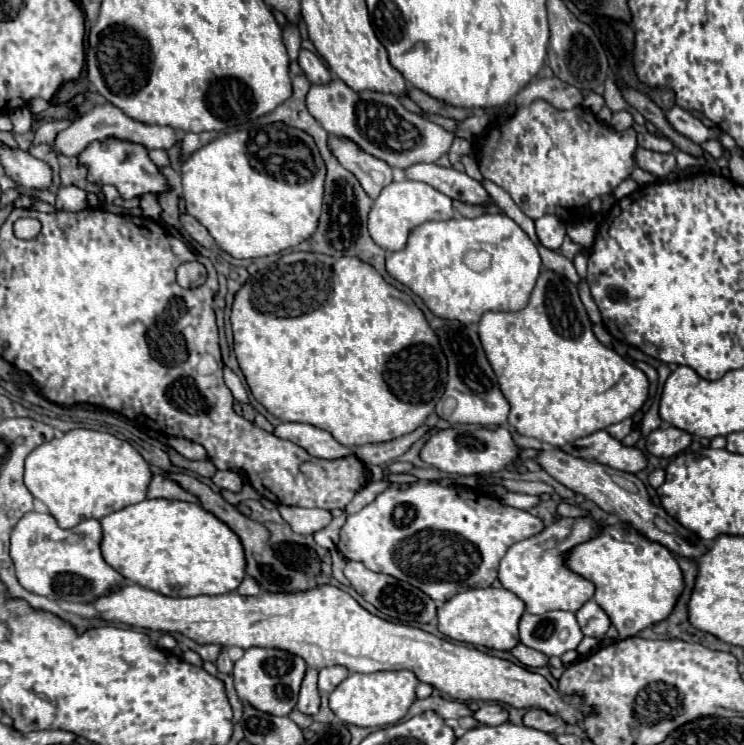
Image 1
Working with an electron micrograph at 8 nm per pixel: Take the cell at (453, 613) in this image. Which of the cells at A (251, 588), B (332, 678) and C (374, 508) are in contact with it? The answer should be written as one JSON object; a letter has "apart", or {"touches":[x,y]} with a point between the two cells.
{"A":"apart","B":"apart","C":{"touches":[464,591]}}

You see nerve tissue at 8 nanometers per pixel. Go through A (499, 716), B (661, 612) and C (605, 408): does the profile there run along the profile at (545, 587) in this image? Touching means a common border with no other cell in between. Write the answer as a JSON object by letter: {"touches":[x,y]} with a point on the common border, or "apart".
{"A":"apart","B":{"touches":[579,573]},"C":"apart"}

